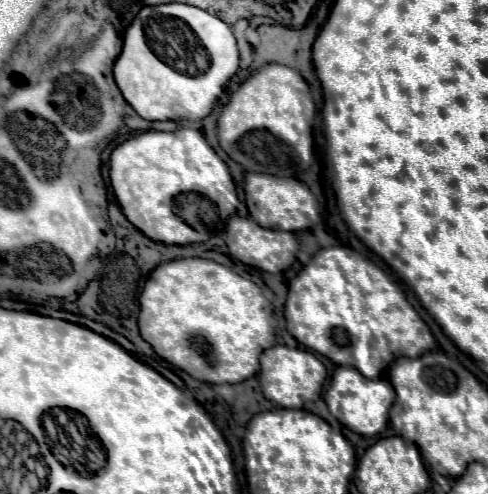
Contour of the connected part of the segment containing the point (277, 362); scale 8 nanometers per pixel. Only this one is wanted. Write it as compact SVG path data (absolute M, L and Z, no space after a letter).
M273 345L261 355L259 383L263 395L279 407L301 409L307 401L317 401L321 397L321 387L328 378L325 365L305 349L291 349L287 345Z

